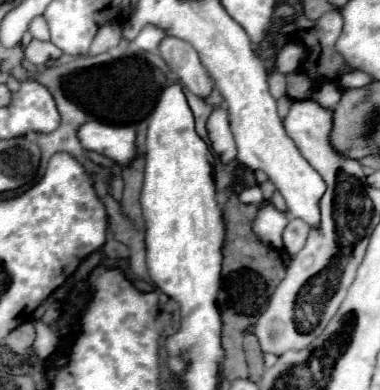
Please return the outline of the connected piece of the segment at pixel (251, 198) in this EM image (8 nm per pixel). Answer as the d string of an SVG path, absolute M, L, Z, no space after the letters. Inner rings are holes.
M259 186L245 188L245 190L239 194L239 200L245 202L245 204L261 204L261 202L263 202L263 192L261 192Z

